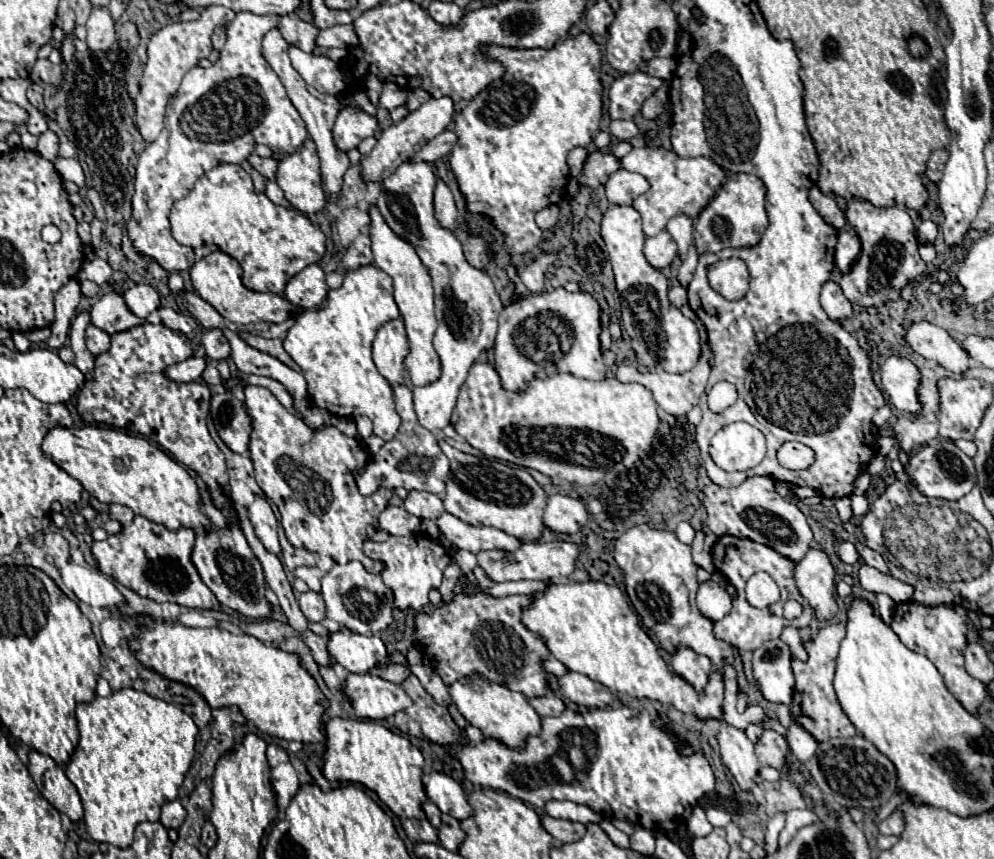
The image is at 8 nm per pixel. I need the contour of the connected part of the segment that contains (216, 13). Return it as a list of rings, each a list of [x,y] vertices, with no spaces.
[[[213,4],[201,14],[201,18],[197,22],[169,24],[169,26],[161,28],[157,34],[151,36],[151,42],[147,46],[149,60],[145,64],[145,72],[143,72],[143,78],[141,78],[141,90],[139,90],[137,98],[135,98],[137,128],[139,128],[141,136],[147,142],[153,142],[157,138],[157,134],[161,132],[163,118],[165,118],[165,108],[169,104],[169,98],[177,92],[185,72],[189,68],[197,66],[199,58],[211,54],[211,50],[213,50],[211,48],[213,30],[217,26],[227,26],[233,18],[235,18],[235,12],[231,8]]]

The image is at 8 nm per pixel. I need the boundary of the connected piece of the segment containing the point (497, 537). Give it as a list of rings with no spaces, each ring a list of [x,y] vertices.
[[[443,514],[441,518],[437,518],[437,526],[449,542],[453,542],[457,548],[471,550],[473,554],[481,550],[495,550],[495,548],[513,552],[519,548],[519,540],[515,536],[509,536],[491,526],[471,526],[455,518],[453,514]]]

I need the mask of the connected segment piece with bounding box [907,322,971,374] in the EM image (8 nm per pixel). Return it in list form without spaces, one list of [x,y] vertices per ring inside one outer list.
[[[917,322],[909,326],[907,342],[925,360],[935,360],[953,374],[963,374],[971,368],[971,358],[963,350],[963,346],[957,340],[953,340],[947,330],[935,324]]]

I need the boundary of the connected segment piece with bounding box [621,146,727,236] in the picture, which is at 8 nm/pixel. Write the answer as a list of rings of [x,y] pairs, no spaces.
[[[657,146],[633,148],[627,156],[621,158],[621,166],[625,170],[643,174],[651,184],[645,194],[633,200],[633,208],[643,218],[645,236],[655,236],[665,230],[669,218],[677,214],[685,214],[695,220],[699,212],[719,194],[723,182],[727,180],[725,172],[711,158],[679,158],[675,152]]]

